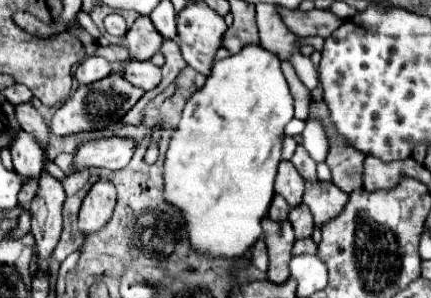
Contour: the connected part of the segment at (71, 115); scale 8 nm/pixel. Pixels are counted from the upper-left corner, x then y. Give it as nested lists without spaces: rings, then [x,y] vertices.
[[[123,69],[117,73],[107,75],[101,81],[95,81],[91,85],[81,85],[53,115],[51,119],[51,133],[57,137],[83,133],[83,131],[101,131],[109,127],[111,123],[121,121],[121,117],[133,109],[133,105],[145,95],[143,89],[131,85],[123,77]]]

